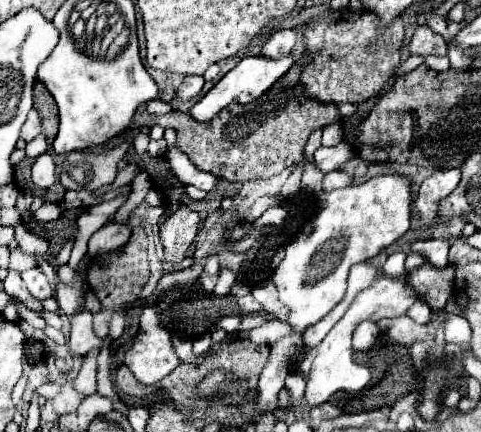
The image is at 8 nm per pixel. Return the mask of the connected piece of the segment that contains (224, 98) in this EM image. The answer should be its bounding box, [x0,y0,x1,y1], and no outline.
[190,57,292,123]

